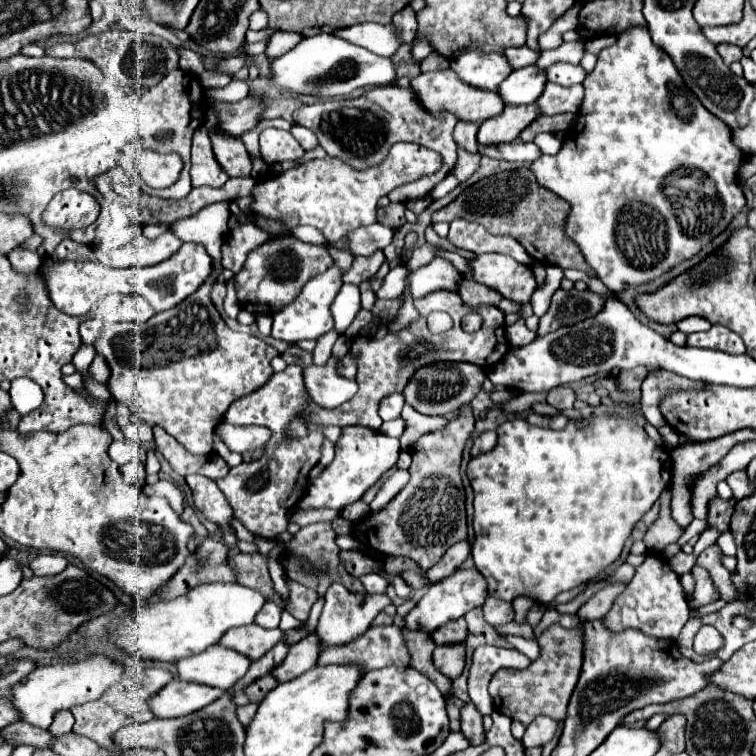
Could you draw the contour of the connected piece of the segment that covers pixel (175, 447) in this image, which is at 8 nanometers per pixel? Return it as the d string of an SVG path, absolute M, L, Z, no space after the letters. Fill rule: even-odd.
M154 426L154 442L156 442L158 452L168 460L168 464L174 468L174 472L178 472L182 476L204 474L204 476L208 476L212 480L218 480L228 470L226 464L224 464L224 470L218 470L218 466L210 466L218 458L216 454L208 454L208 456L190 454L180 442L176 442L160 426Z

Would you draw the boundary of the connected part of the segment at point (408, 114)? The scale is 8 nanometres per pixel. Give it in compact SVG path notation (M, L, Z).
M372 88L364 96L354 100L330 100L312 106L300 106L294 112L294 122L298 126L310 128L316 136L320 146L328 152L328 156L340 158L356 170L370 168L384 160L390 146L396 142L414 142L424 148L432 148L442 156L442 166L438 172L430 176L420 176L410 184L402 184L394 188L388 198L390 202L408 202L410 198L426 196L446 174L452 172L456 164L456 142L452 138L452 130L456 126L456 116L442 112L430 114L410 88Z

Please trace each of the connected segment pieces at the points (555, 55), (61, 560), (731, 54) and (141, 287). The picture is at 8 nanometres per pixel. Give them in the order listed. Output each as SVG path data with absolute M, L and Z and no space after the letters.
M564 42L562 46L558 46L554 50L544 50L536 64L540 68L548 68L554 62L578 64L582 60L582 54L584 54L584 44L582 42Z
M40 554L30 562L34 576L52 576L60 574L68 566L68 560L60 554Z
M718 44L716 50L718 50L718 54L722 56L724 64L728 64L728 66L730 66L732 62L736 62L736 60L742 58L742 48L732 46L732 44Z
M184 242L180 250L164 260L162 264L154 264L148 268L110 268L102 264L88 262L68 262L68 264L52 264L52 272L48 272L48 292L52 292L52 302L64 314L82 316L86 314L98 300L108 294L140 294L144 296L156 312L174 308L190 294L194 294L212 274L214 262L202 244Z

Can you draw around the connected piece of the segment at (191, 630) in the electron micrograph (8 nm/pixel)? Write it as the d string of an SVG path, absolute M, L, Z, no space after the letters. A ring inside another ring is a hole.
M238 582L202 584L192 588L192 592L186 596L170 602L144 606L134 604L134 618L124 618L120 624L116 624L116 628L108 634L108 640L140 658L178 662L182 658L204 652L212 644L218 644L230 628L252 624L264 602L266 598L260 592Z

